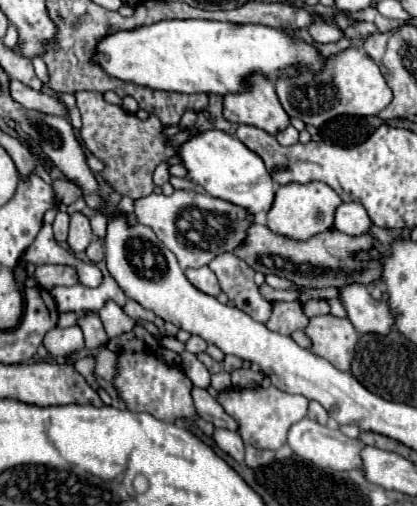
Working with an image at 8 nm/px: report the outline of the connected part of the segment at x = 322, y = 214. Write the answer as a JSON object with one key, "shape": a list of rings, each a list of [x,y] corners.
{"shape":[[[315,181],[315,183],[287,183],[287,185],[277,185],[275,187],[275,203],[271,211],[267,213],[267,227],[273,233],[305,241],[321,231],[327,231],[333,227],[333,213],[339,207],[341,199],[339,195],[327,187],[327,183]]]}

